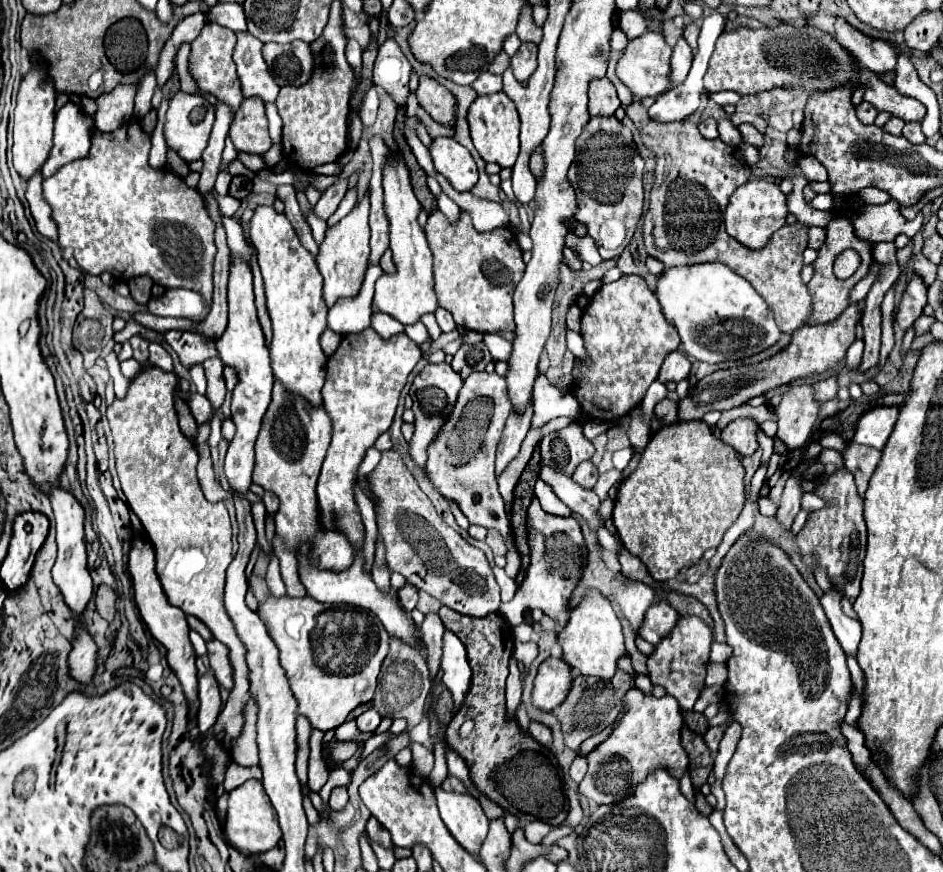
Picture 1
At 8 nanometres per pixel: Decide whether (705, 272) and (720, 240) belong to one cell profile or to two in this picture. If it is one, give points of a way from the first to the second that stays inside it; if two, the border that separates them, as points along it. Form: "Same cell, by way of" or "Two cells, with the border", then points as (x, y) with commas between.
Two cells, with the border (665, 268), (709, 262), (723, 263), (752, 284), (752, 287), (756, 289), (762, 296), (762, 299), (769, 305), (773, 315)

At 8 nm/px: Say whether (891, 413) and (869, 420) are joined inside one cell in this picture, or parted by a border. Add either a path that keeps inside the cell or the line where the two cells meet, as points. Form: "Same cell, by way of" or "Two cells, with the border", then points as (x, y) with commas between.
Same cell, by way of (880, 420)

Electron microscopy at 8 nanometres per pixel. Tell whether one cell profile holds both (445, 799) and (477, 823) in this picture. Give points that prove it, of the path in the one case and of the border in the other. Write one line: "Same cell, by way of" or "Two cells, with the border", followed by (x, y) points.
Same cell, by way of (459, 816)

